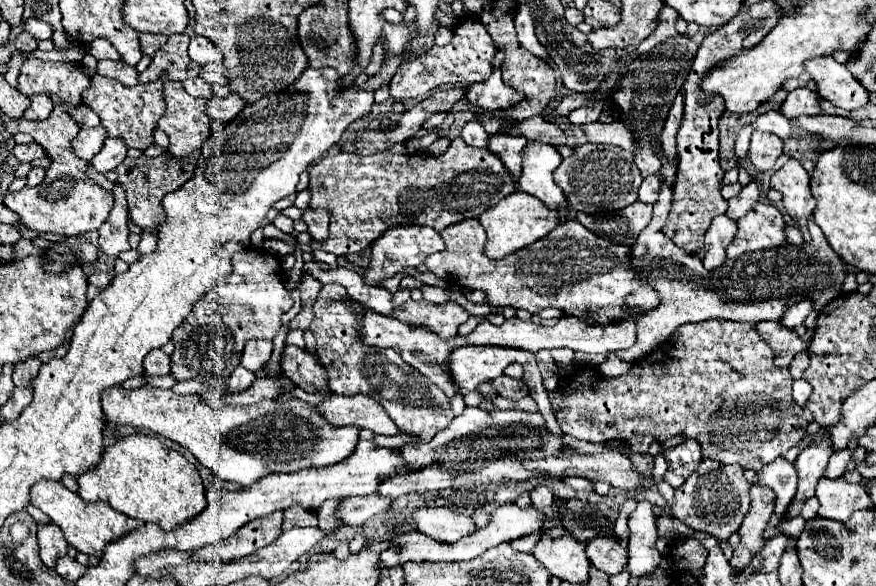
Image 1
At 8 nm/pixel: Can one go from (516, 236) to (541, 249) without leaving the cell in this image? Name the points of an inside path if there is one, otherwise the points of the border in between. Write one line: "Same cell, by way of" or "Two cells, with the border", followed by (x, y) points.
Two cells, with the border (479, 219), (486, 235), (486, 256), (494, 260), (505, 258), (508, 254), (513, 254), (526, 246), (532, 245), (536, 240), (547, 236), (561, 221)

